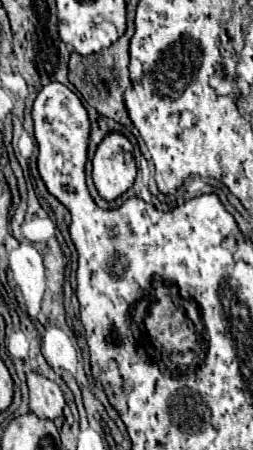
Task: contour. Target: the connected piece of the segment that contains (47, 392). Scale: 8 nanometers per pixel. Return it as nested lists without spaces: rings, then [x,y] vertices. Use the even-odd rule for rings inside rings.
[[[28,373],[28,391],[30,391],[30,409],[36,413],[40,419],[56,419],[62,415],[64,409],[64,395],[60,387],[38,375],[38,373]]]

